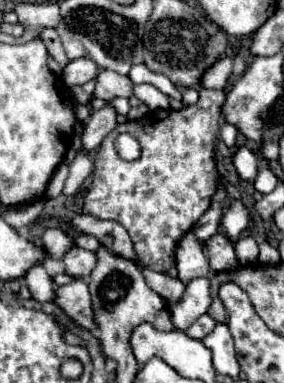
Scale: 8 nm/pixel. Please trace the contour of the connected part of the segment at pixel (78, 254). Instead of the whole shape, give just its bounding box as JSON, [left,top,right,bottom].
[63,247,95,279]

